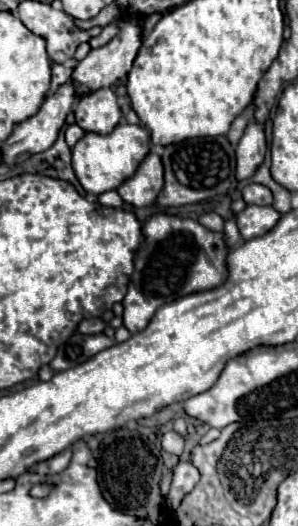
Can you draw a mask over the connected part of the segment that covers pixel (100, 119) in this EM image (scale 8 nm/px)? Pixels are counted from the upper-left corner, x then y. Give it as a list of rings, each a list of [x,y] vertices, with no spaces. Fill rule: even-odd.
[[[102,87],[84,95],[78,101],[74,115],[76,115],[76,123],[84,131],[108,135],[118,125],[122,113],[120,113],[114,89]]]

